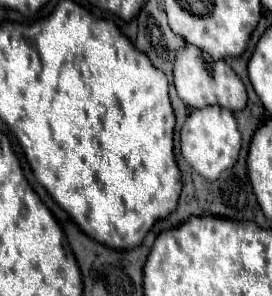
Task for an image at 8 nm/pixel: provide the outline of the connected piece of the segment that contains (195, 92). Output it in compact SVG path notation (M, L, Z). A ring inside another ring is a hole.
M186 44L184 50L180 50L176 64L174 64L174 86L178 96L190 106L190 108L206 108L206 106L224 106L232 112L244 110L248 96L242 80L236 76L236 72L224 62L214 62L204 54L200 48Z

